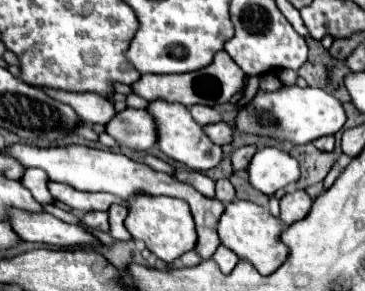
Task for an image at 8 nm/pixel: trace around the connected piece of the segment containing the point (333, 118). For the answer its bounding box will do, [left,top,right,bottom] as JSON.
[234,86,346,144]

